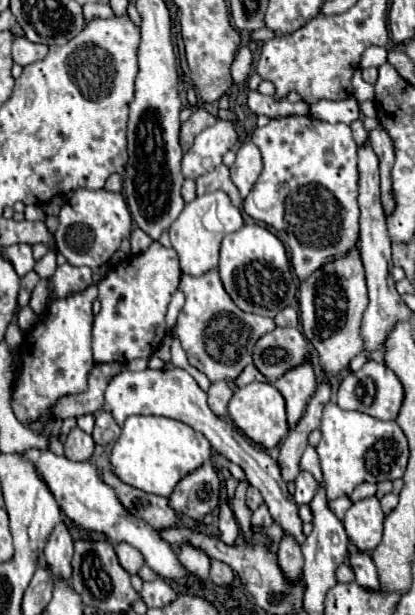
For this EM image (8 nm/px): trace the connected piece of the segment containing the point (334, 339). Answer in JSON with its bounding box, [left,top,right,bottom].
[299,254,367,374]

